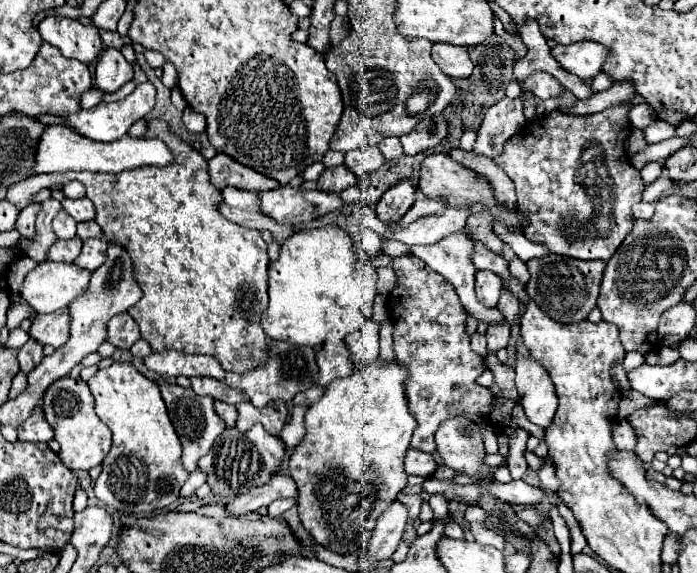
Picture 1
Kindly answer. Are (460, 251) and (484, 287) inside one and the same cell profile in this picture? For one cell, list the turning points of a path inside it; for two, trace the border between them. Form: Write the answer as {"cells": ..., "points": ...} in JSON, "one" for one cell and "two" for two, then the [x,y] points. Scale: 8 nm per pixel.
{"cells":"two","points":[[476,268],[476,279],[474,288],[477,299],[483,305],[485,305],[485,307],[496,308]]}

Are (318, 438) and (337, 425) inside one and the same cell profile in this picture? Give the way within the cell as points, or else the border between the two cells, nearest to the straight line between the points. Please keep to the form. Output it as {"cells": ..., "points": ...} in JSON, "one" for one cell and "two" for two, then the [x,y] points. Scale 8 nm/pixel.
{"cells":"one","points":[[325,427]]}

